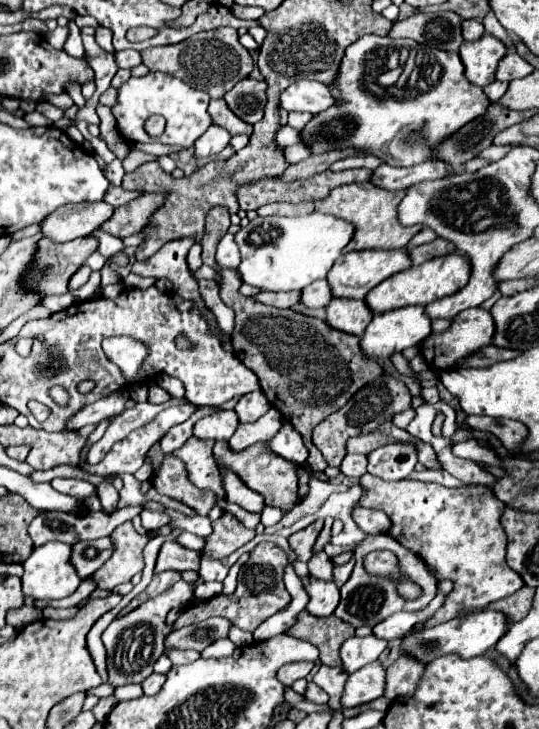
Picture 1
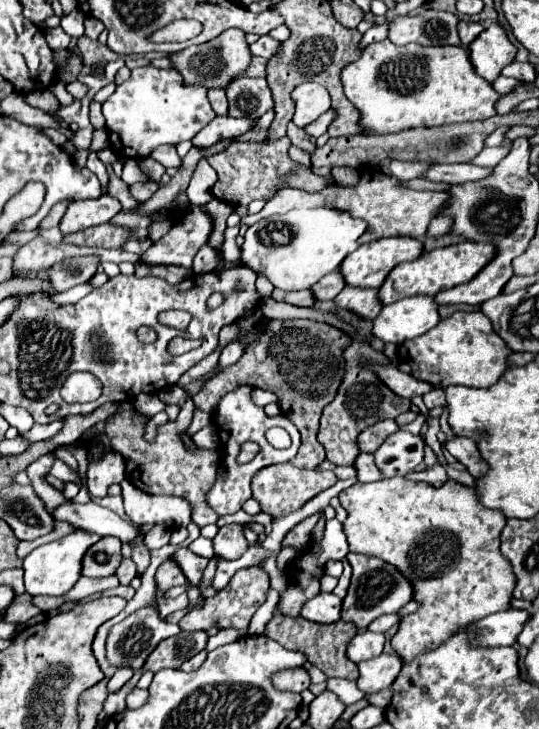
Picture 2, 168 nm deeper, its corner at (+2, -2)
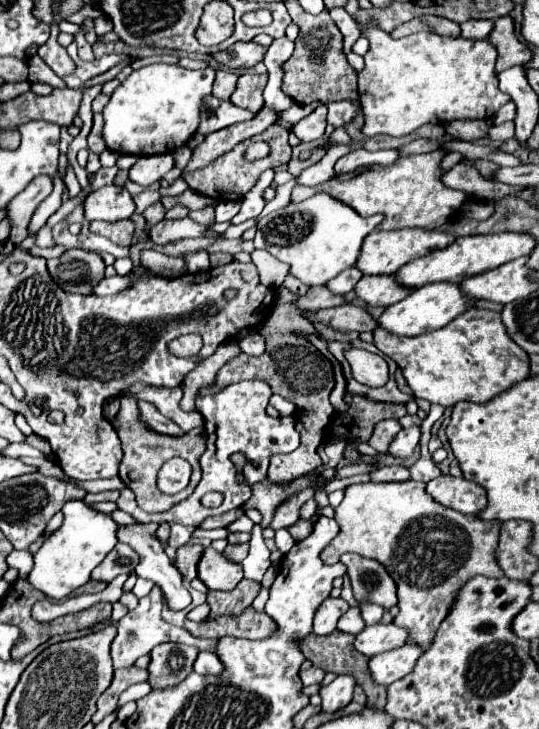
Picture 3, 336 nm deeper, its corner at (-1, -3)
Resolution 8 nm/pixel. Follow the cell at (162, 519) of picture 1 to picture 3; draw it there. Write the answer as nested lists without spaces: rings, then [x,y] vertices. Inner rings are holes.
[[[244,380],[244,382],[236,382],[232,386],[226,386],[224,390],[220,390],[218,394],[212,396],[198,396],[196,398],[196,408],[200,410],[200,414],[204,416],[204,426],[206,426],[206,434],[208,434],[208,442],[206,442],[206,452],[200,458],[202,464],[202,480],[196,486],[196,490],[182,502],[174,504],[172,510],[166,512],[156,512],[156,514],[148,514],[138,506],[136,498],[130,488],[122,488],[120,498],[116,500],[118,508],[127,512],[138,523],[162,524],[162,522],[176,522],[182,526],[200,526],[204,518],[208,516],[218,516],[224,514],[232,508],[242,508],[242,504],[250,498],[250,486],[254,482],[260,482],[266,476],[268,470],[268,460],[272,454],[278,452],[292,452],[300,446],[300,434],[294,428],[294,416],[286,416],[286,418],[270,418],[266,414],[266,404],[272,396],[272,390],[268,384],[260,382],[260,380]],[[234,452],[244,452],[246,458],[250,460],[242,474],[244,474],[244,482],[236,480],[236,466],[232,464],[230,456]],[[206,492],[220,492],[224,496],[224,502],[218,508],[204,508],[202,506],[202,496]]]

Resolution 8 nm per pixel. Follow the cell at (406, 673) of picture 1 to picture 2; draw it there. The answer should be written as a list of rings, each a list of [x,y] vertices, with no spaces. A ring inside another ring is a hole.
[[[395,477],[395,479],[383,479],[377,481],[377,483],[355,483],[353,487],[345,489],[339,493],[339,501],[341,507],[349,513],[347,519],[343,521],[343,529],[345,529],[345,535],[347,535],[347,543],[349,543],[349,551],[353,553],[363,553],[363,555],[371,555],[371,557],[379,557],[391,565],[395,565],[403,577],[413,585],[413,601],[419,603],[419,609],[407,617],[401,619],[399,623],[399,629],[395,633],[395,637],[391,639],[391,645],[393,649],[405,659],[405,661],[411,661],[415,655],[419,653],[425,653],[425,651],[431,651],[435,647],[439,647],[443,641],[447,641],[455,629],[463,627],[463,625],[469,625],[469,623],[475,623],[491,613],[497,613],[497,611],[503,611],[503,609],[509,609],[509,601],[511,601],[511,593],[513,593],[513,585],[515,585],[515,577],[513,577],[513,571],[511,571],[511,565],[509,561],[505,561],[505,557],[501,555],[499,551],[499,535],[501,535],[501,529],[505,527],[507,519],[503,513],[497,513],[497,511],[489,511],[485,509],[479,499],[477,499],[477,493],[473,491],[473,487],[463,487],[461,483],[455,483],[455,481],[447,481],[443,487],[435,489],[433,485],[429,483],[423,483],[423,481],[409,481],[409,479],[401,479],[401,477]]]

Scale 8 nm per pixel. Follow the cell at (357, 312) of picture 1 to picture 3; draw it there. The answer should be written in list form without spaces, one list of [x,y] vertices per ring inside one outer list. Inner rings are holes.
[[[362,276],[360,282],[354,286],[354,292],[368,306],[386,308],[406,298],[410,290],[396,284],[394,276]]]

